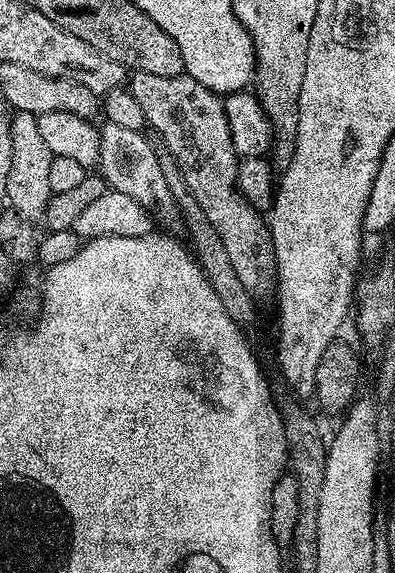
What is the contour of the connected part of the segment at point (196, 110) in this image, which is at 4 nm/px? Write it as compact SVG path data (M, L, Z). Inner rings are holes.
M135 71L128 76L127 90L135 97L139 109L143 109L146 124L150 128L153 126L154 133L161 138L162 145L169 150L168 158L177 163L179 172L194 194L195 201L202 207L203 212L207 213L211 224L215 225L215 230L219 233L224 248L227 249L228 260L231 261L231 266L247 289L247 293L257 301L272 300L277 289L277 262L273 252L273 238L269 232L266 216L241 194L237 186L239 156L232 145L231 131L228 128L227 113L222 98L184 73L175 77L155 77L155 73Z

